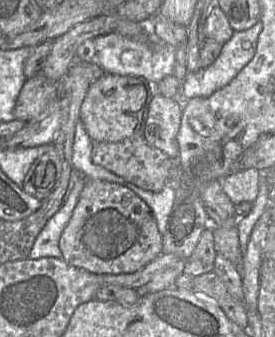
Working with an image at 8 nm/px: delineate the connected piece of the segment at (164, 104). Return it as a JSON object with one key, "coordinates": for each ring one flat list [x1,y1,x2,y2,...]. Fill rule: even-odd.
{"coordinates":[[157,93,151,100,142,136,153,147,176,162,177,134,180,129,182,106,171,98]]}

